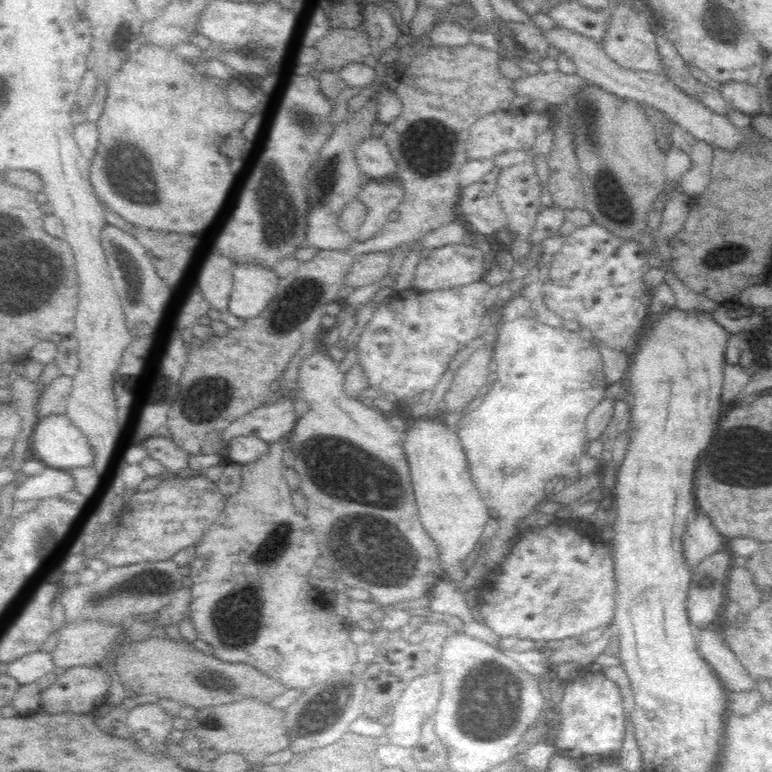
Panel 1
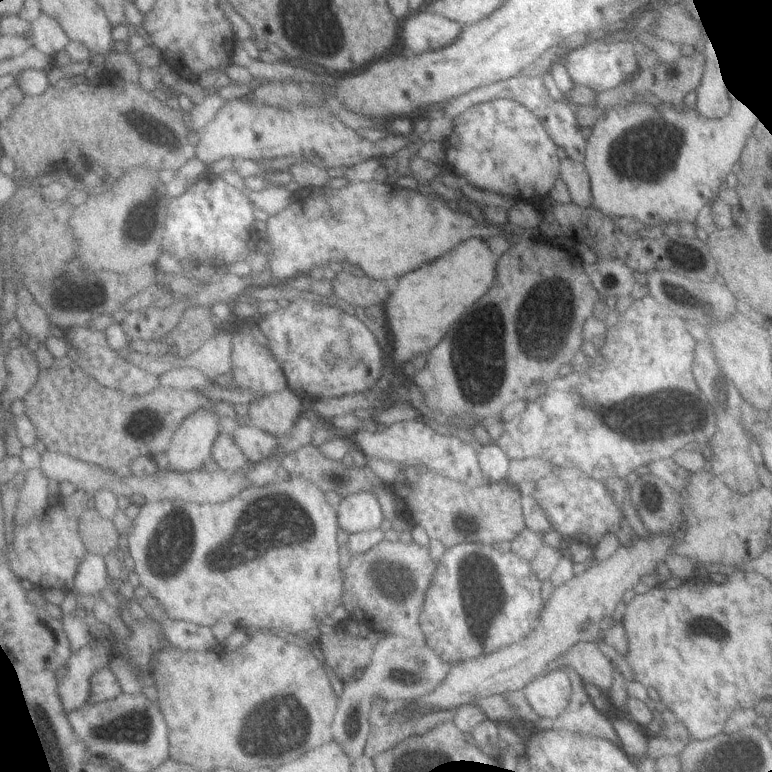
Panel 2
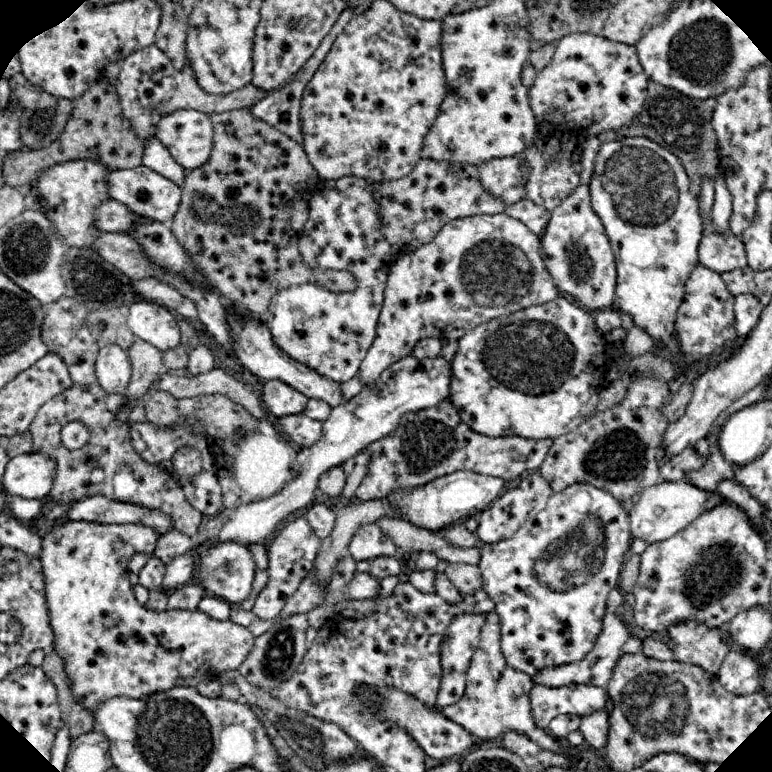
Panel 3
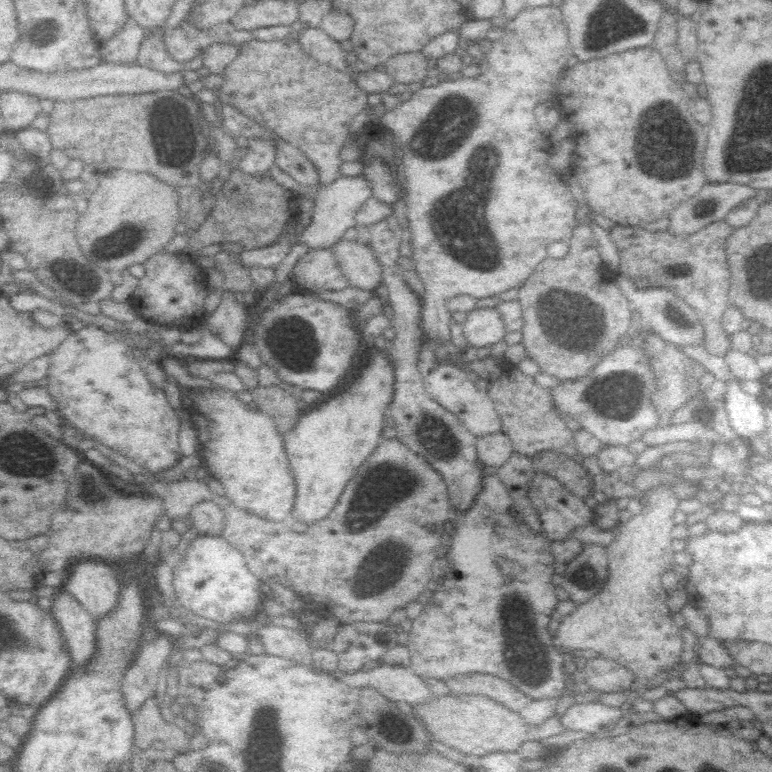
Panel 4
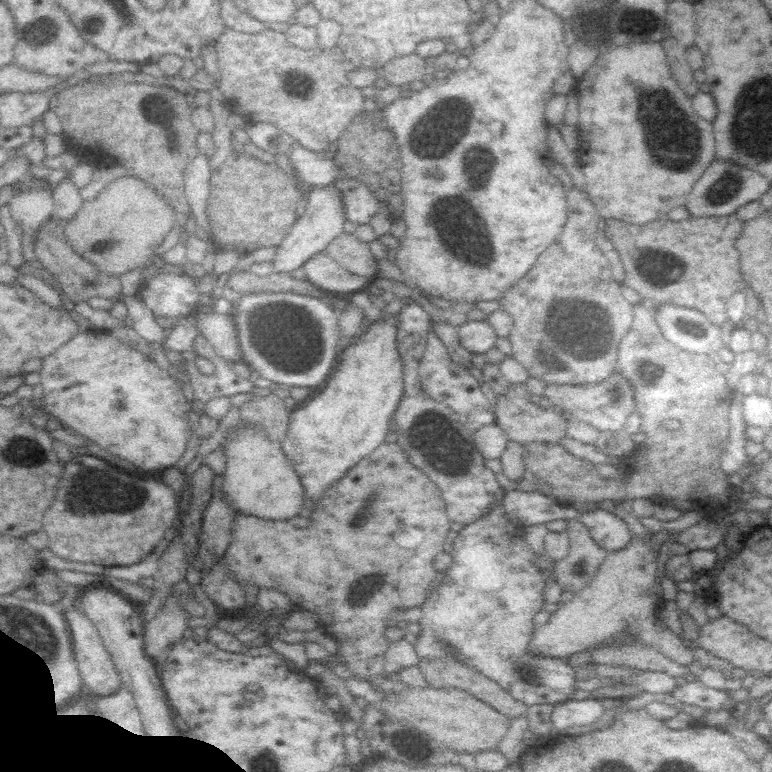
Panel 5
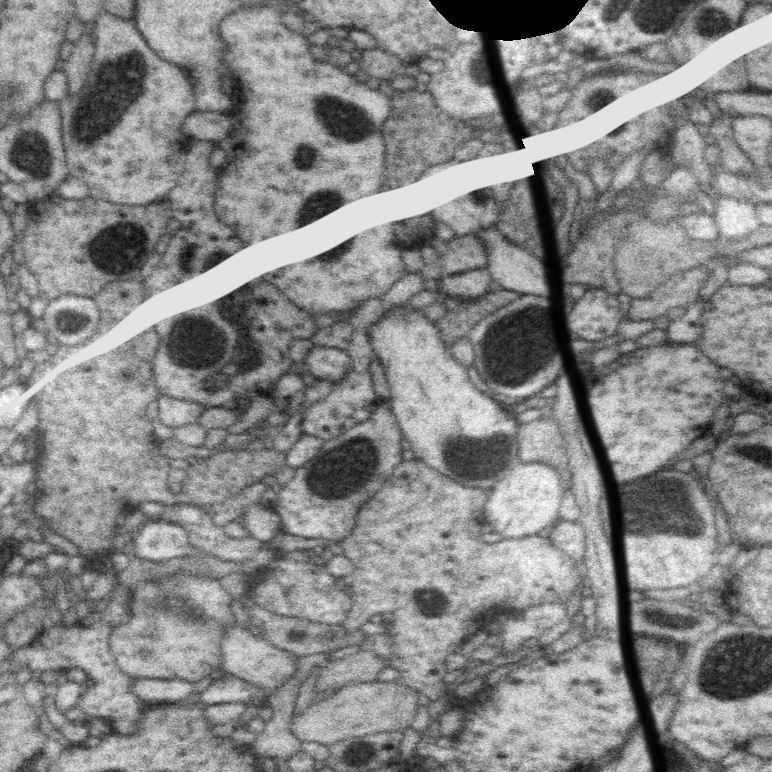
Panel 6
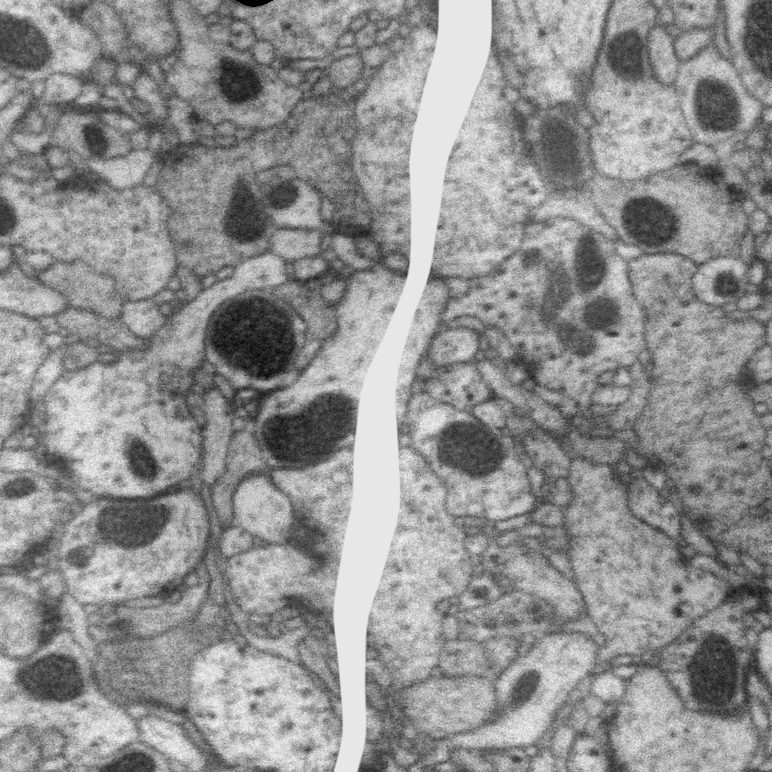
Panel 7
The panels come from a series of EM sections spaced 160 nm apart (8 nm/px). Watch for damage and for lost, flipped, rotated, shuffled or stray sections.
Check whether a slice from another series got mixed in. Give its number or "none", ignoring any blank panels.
3

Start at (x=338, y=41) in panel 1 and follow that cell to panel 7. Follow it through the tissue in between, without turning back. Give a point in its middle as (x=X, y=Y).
(x=343, y=72)

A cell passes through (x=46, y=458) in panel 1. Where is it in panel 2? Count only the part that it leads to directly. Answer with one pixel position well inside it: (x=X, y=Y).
(x=548, y=695)

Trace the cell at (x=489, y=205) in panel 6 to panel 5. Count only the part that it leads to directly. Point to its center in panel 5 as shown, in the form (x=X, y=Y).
(x=361, y=205)

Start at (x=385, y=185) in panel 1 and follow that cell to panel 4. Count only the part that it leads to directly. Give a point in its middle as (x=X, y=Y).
(x=424, y=426)

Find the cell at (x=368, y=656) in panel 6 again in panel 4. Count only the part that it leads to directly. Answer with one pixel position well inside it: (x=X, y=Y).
(x=497, y=689)

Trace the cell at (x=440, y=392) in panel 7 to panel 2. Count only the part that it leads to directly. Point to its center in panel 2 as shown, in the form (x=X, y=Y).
(x=409, y=444)

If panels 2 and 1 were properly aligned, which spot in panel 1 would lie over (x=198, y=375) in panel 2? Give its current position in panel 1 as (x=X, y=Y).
(x=454, y=210)

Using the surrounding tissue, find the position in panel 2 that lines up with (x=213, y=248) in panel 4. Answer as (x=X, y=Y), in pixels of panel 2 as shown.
(x=191, y=280)

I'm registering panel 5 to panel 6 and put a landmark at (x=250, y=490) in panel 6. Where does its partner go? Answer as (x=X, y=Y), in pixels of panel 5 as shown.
(x=534, y=479)

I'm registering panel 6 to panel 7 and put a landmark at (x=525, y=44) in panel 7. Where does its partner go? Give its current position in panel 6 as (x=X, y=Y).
(x=229, y=51)

